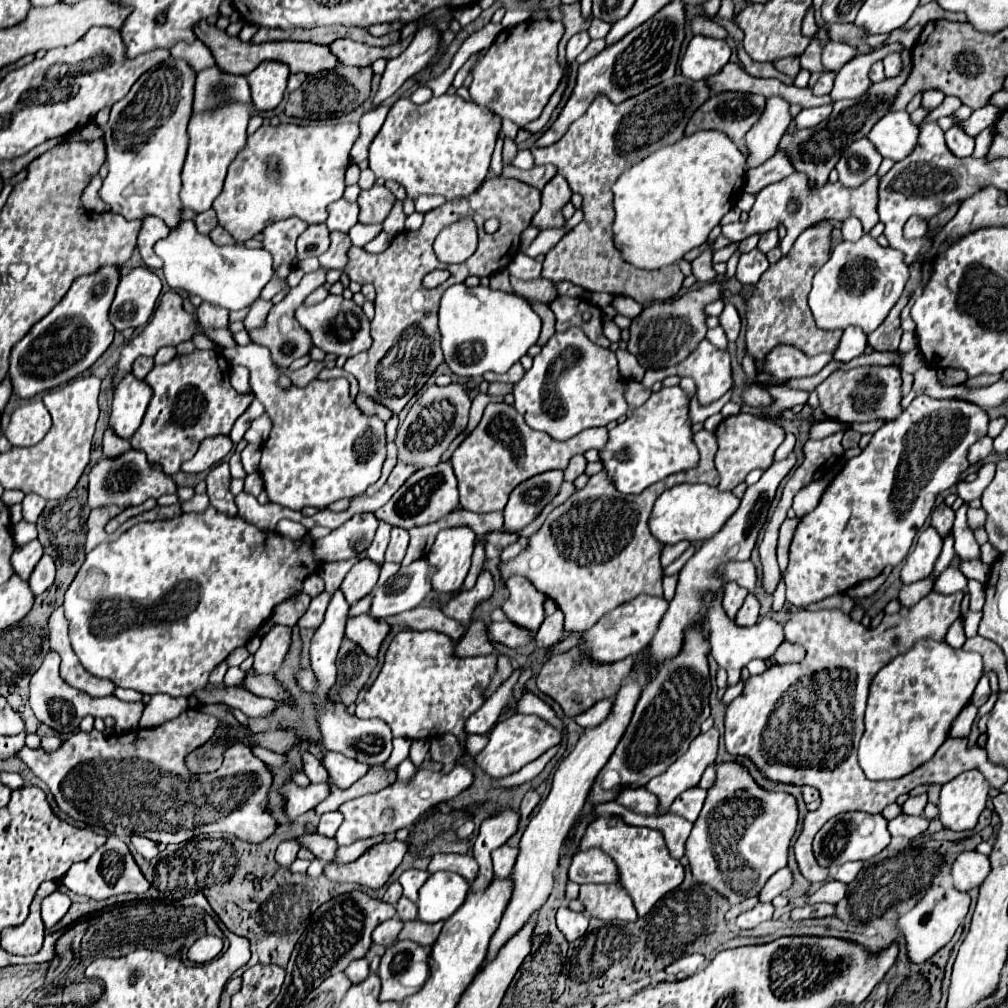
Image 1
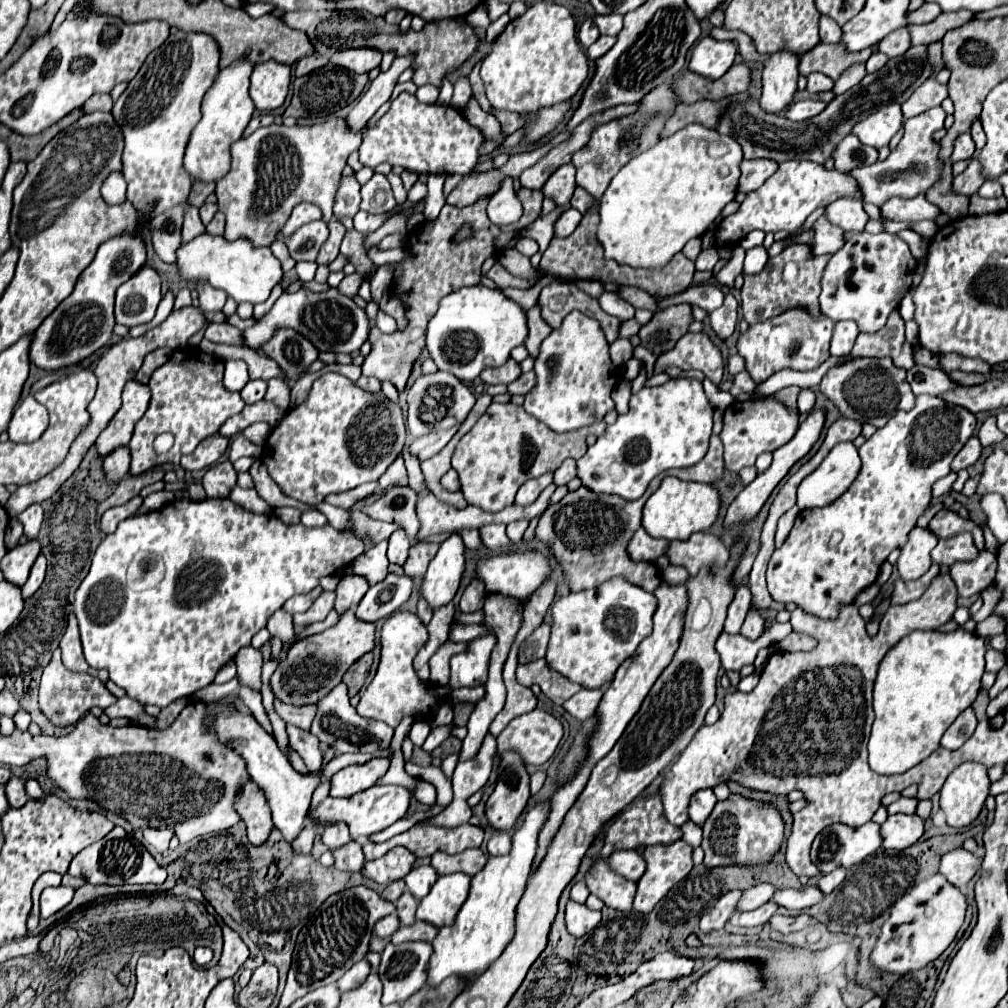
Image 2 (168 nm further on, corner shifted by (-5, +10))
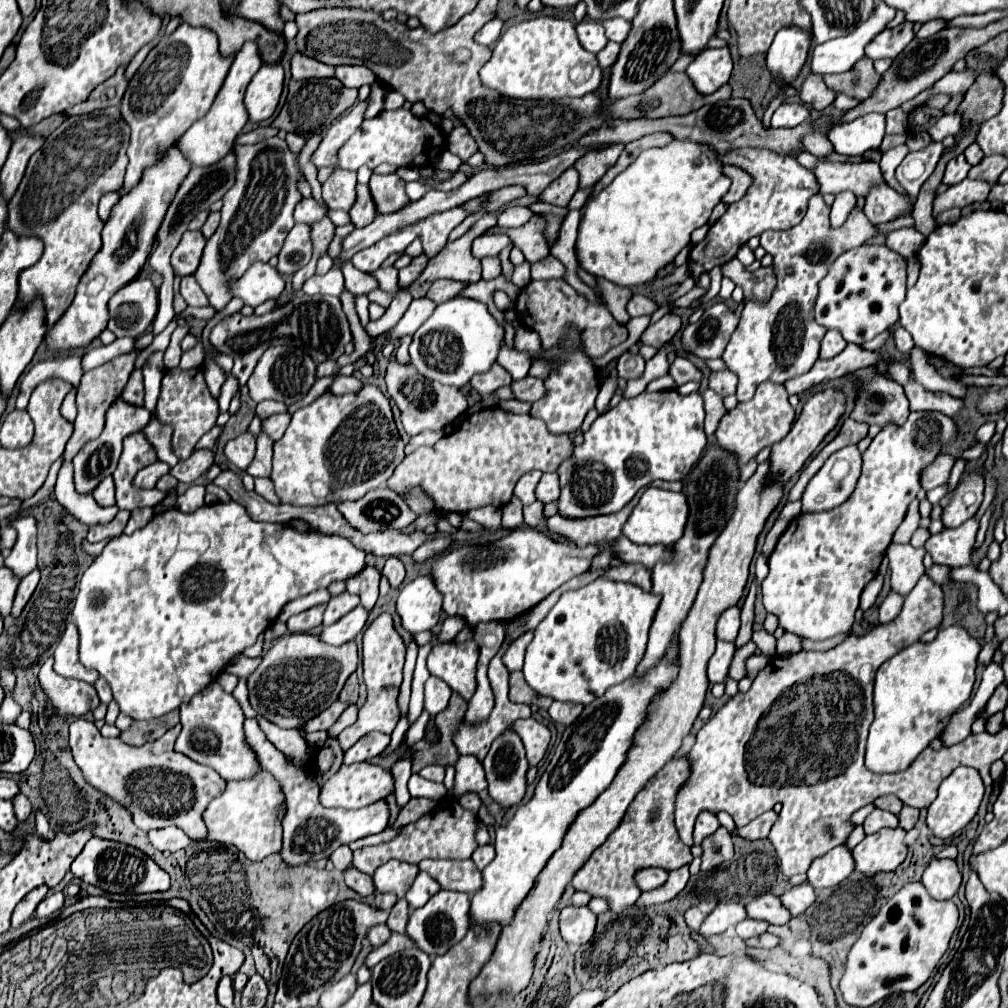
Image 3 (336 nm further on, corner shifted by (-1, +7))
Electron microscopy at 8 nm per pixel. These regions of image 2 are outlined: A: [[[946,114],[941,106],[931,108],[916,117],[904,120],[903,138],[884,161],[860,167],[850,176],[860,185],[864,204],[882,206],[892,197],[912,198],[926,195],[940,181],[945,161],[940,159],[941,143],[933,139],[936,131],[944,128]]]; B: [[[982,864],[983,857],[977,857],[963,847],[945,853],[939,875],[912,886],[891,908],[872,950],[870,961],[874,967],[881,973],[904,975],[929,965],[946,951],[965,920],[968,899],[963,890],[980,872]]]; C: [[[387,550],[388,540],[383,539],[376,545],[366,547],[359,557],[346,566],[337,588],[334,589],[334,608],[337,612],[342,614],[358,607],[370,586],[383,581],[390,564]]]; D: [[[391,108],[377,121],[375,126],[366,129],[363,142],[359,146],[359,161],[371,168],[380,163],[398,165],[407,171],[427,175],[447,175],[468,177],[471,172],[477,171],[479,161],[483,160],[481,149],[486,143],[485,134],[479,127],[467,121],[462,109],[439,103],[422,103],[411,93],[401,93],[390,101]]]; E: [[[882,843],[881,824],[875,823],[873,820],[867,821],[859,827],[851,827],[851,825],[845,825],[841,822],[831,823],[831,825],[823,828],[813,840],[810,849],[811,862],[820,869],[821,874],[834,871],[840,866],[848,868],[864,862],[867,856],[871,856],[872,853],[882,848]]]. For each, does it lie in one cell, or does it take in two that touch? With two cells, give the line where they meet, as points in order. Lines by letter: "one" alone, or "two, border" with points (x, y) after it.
A: one
B: two, border (939, 873), (951, 882), (963, 889)
C: two, border (343, 572), (361, 574), (369, 586)
D: one
E: one

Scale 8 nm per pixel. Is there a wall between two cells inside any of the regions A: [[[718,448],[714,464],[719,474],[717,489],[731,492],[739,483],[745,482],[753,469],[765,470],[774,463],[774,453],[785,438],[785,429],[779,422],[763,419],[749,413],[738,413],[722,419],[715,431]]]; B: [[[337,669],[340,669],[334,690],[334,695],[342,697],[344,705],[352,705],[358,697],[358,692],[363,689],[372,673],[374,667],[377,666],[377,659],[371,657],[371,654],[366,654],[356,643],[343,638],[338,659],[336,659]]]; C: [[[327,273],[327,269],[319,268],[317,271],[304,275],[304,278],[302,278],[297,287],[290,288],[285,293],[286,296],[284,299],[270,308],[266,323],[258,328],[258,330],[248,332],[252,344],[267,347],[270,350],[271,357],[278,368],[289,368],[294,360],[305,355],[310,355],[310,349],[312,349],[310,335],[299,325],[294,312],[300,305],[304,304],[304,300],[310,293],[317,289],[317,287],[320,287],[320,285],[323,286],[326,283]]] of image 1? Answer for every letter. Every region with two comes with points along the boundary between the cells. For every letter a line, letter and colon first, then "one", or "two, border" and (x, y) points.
A: one
B: one
C: one

